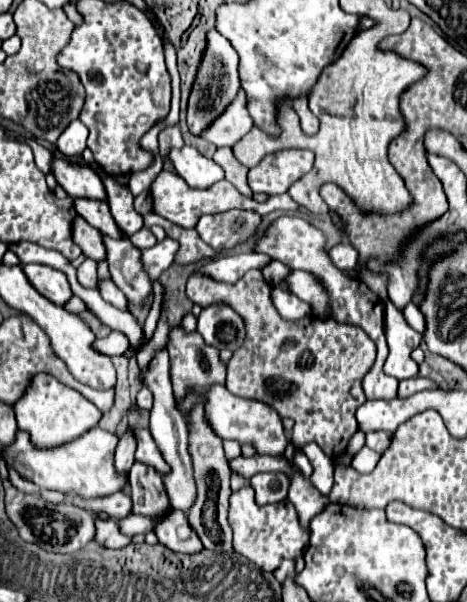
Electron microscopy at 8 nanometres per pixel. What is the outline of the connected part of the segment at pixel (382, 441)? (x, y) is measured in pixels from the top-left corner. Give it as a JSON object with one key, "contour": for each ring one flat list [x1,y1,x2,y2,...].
{"contour":[[368,433,366,435,366,447,370,447,372,451,376,451,380,455,386,451,390,441,392,441,390,433]]}

